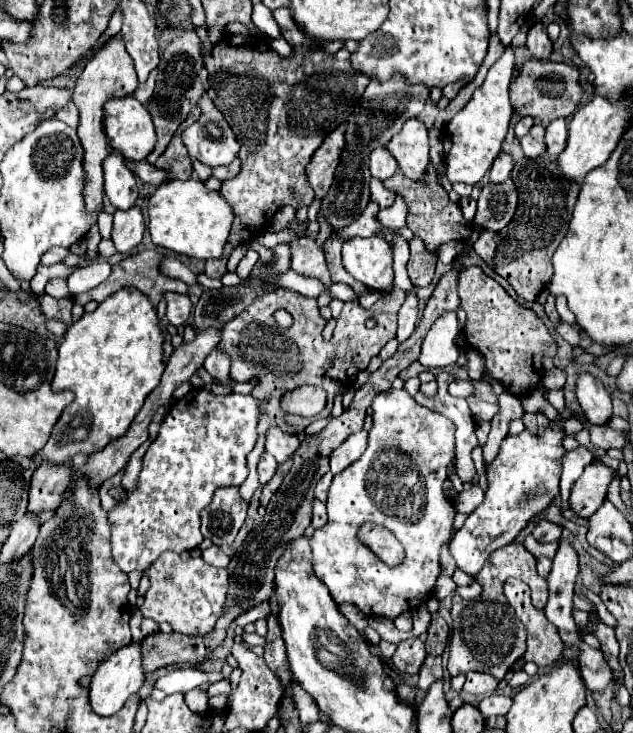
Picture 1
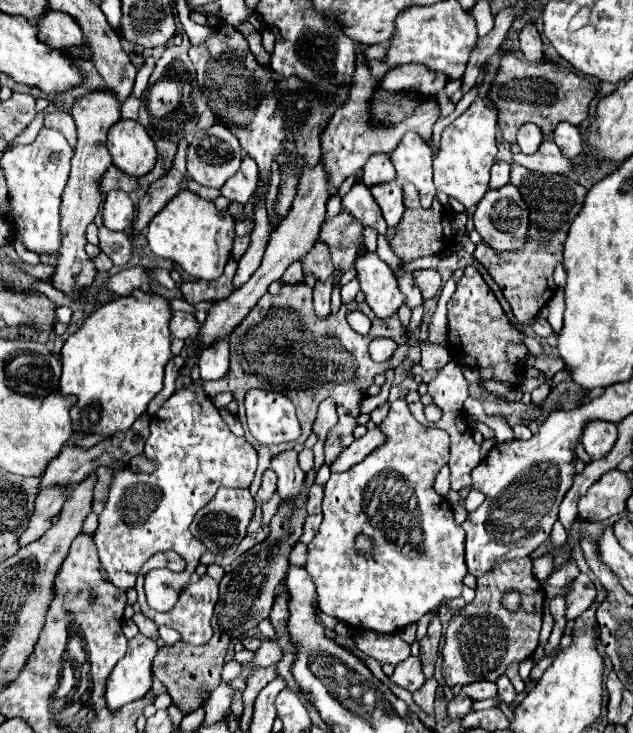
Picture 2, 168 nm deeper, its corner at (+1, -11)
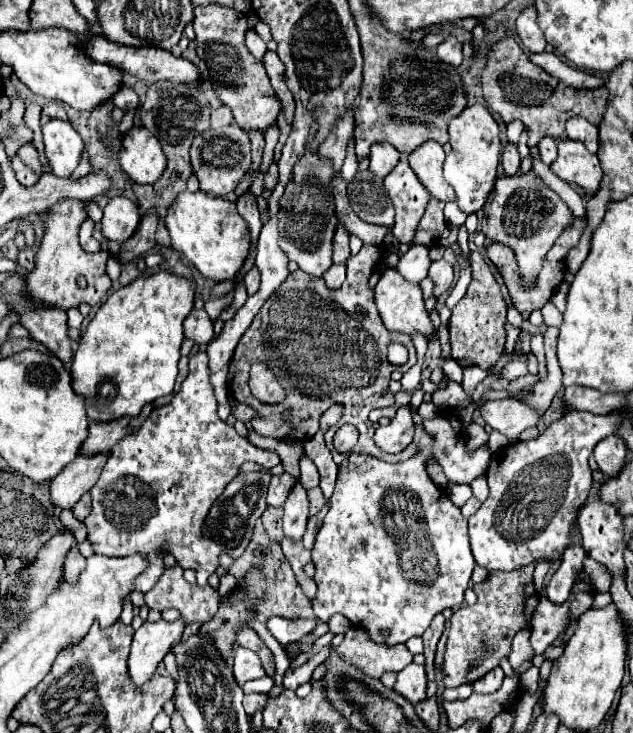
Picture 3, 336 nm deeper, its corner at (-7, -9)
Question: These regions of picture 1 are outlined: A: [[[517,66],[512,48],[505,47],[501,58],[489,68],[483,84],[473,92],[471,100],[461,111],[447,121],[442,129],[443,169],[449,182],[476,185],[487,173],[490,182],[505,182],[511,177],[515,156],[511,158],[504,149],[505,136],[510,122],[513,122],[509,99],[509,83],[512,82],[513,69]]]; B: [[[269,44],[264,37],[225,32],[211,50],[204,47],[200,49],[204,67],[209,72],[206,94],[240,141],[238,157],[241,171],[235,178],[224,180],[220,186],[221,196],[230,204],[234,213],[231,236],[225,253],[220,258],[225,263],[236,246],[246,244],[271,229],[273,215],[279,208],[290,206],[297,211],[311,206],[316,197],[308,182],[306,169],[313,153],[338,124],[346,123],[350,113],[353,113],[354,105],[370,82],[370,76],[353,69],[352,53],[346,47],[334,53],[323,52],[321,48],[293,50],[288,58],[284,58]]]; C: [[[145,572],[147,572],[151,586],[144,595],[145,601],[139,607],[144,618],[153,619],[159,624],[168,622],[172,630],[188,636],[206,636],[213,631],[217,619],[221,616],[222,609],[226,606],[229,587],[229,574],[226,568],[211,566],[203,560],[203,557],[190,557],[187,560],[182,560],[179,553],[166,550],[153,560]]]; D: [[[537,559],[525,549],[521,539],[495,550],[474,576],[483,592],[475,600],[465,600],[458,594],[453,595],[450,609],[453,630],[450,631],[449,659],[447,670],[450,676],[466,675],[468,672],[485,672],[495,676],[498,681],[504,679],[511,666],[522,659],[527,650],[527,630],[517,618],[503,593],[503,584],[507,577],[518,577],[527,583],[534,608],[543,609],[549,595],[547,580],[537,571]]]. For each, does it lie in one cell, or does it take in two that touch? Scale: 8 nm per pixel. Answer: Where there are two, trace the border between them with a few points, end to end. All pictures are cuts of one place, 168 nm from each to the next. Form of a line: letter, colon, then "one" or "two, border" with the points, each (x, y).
A: two, border (504, 149), (494, 158), (487, 170), (488, 172)
B: one
C: one
D: one

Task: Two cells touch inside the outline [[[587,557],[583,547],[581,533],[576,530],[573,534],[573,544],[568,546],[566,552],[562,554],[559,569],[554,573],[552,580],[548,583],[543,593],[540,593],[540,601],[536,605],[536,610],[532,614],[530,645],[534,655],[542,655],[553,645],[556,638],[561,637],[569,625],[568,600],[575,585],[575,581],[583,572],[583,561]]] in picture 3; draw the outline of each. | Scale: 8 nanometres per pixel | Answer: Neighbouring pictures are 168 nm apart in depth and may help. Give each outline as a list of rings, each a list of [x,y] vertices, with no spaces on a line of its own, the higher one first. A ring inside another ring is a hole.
[[[576,530],[573,534],[573,544],[568,546],[562,554],[559,569],[554,573],[552,580],[544,589],[548,601],[554,605],[568,602],[575,581],[583,572],[583,561],[587,557],[583,547],[581,533]]]
[[[545,592],[540,593],[540,601],[532,614],[530,645],[534,655],[542,655],[561,637],[569,625],[569,606],[567,602],[554,605],[548,601]]]

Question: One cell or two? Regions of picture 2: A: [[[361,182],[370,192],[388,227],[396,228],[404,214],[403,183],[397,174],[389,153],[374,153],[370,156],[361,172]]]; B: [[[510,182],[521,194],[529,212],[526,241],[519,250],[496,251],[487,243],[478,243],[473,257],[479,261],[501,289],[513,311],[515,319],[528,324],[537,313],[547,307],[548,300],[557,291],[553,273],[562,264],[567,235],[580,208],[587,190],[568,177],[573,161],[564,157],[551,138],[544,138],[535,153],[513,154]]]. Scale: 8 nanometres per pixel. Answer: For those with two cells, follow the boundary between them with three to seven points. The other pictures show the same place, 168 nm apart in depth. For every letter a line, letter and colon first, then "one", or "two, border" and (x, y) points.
A: two, border (396, 180), (379, 182), (368, 187)
B: two, border (513, 163), (525, 166), (529, 170), (536, 170), (539, 173), (566, 174)

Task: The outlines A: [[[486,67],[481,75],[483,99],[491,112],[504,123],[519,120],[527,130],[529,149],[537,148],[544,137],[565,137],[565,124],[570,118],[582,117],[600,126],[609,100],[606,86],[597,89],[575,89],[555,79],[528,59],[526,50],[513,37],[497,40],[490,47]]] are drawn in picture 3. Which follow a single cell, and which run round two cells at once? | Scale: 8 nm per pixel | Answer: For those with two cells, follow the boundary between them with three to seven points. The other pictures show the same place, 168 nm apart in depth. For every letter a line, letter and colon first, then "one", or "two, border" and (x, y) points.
A: one

